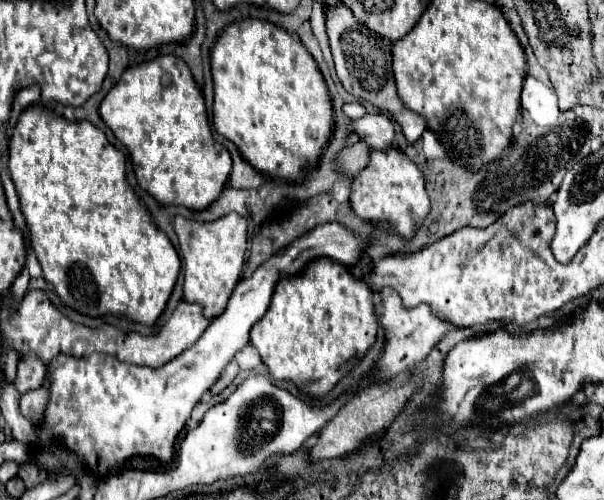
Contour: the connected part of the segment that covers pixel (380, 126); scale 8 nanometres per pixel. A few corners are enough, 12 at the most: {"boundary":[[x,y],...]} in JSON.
{"boundary":[[385,115],[353,119],[351,131],[373,149],[393,143]]}

